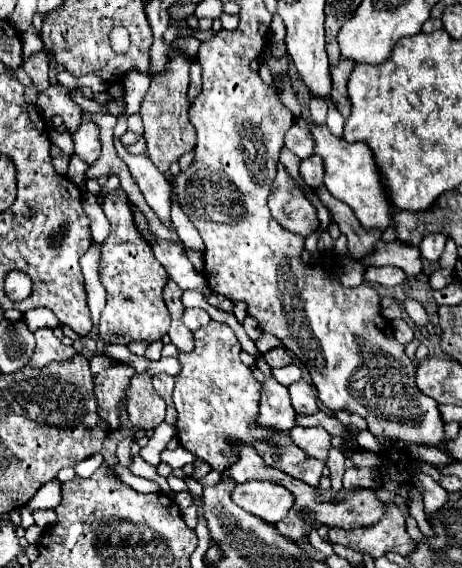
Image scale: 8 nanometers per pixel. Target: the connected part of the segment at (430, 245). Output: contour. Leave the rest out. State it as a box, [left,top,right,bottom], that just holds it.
[420,234,446,262]

